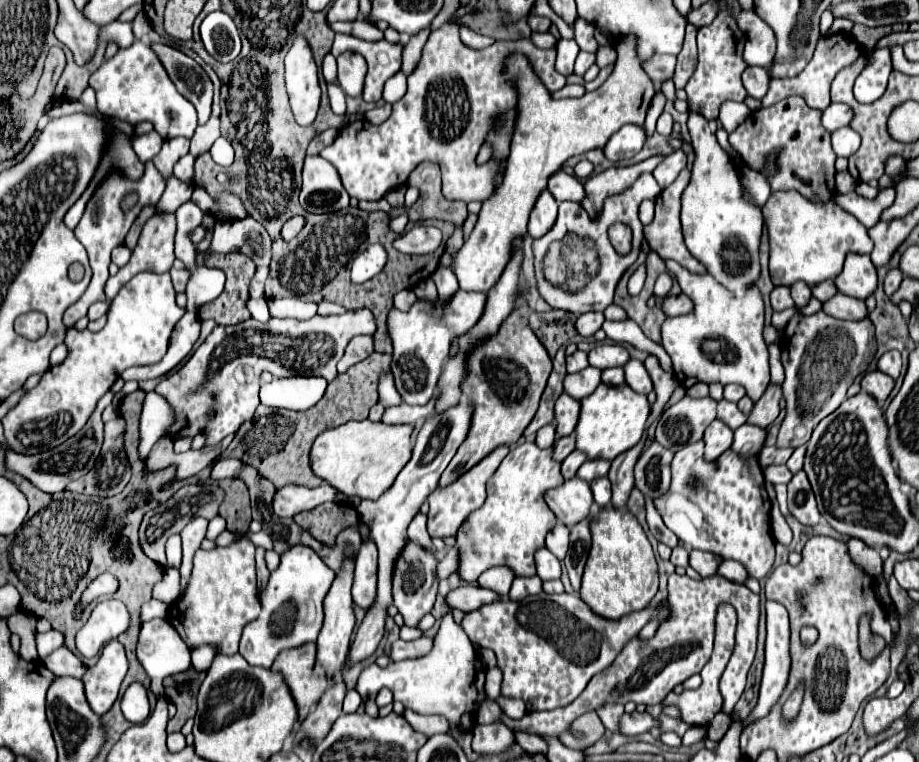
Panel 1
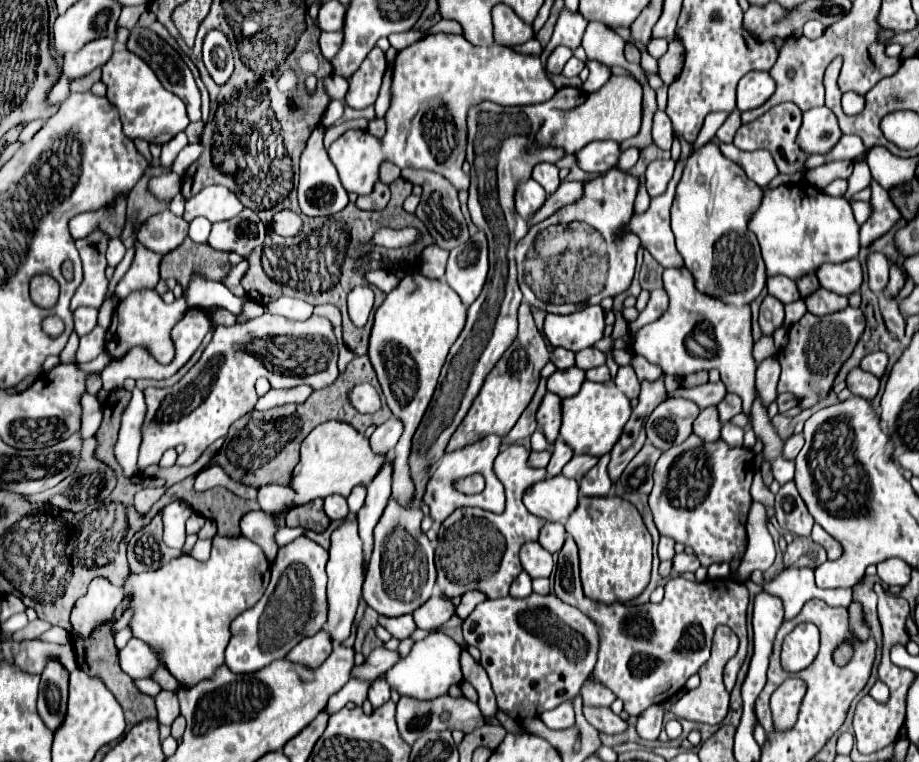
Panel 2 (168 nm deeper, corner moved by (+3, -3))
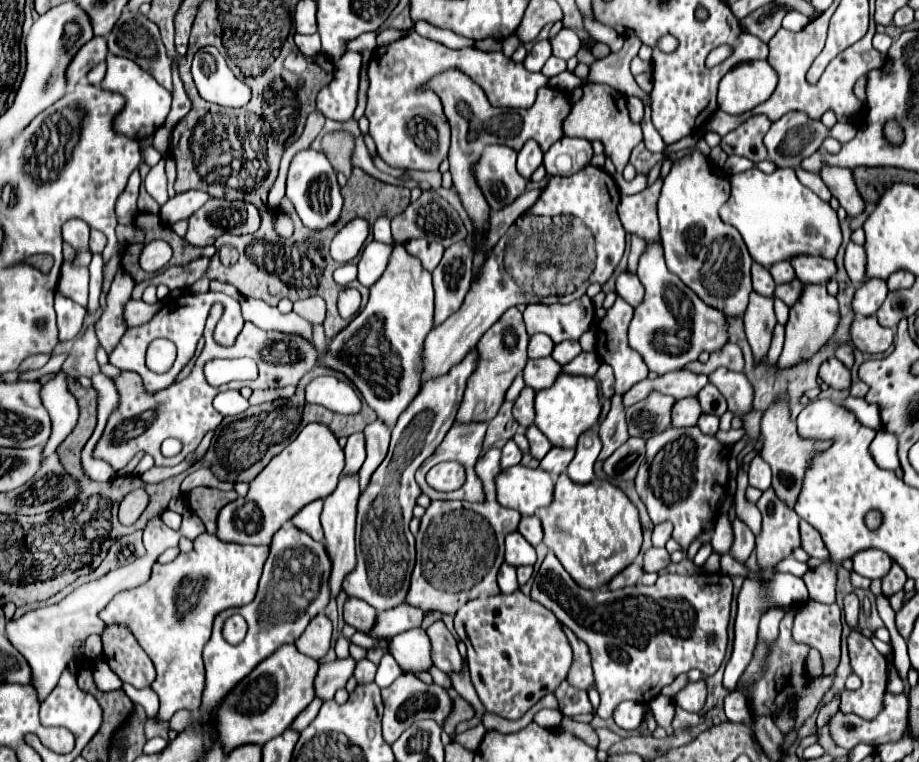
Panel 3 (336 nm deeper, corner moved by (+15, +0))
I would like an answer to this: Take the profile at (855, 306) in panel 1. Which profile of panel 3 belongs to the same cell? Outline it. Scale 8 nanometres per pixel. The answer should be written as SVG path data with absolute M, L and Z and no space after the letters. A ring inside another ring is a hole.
M792 279L790 283L776 285L776 293L774 293L774 297L776 297L776 299L782 299L782 301L790 307L790 305L794 305L794 303L798 301L800 293L802 293L802 283L800 283L798 279Z

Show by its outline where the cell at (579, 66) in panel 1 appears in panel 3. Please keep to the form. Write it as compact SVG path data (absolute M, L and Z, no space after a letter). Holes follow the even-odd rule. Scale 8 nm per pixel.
M550 57L550 59L544 63L542 73L544 73L546 77L554 77L554 75L562 73L564 69L566 69L566 63L564 63L564 61L560 61L558 57Z

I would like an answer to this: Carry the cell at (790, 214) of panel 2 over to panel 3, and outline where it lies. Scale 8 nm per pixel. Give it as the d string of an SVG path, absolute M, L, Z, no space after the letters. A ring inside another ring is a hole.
M720 169L720 177L730 183L730 199L722 205L720 217L740 231L750 257L756 263L770 267L778 261L788 261L794 255L836 257L842 243L838 215L826 201L810 193L810 189L796 179L794 169L776 169L770 175L758 169L728 175Z

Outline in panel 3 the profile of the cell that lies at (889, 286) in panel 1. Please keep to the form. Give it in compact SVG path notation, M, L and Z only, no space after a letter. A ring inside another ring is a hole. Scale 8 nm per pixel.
M856 243L846 245L846 255L844 255L844 267L848 271L848 277L852 279L854 285L862 285L864 281L864 247Z

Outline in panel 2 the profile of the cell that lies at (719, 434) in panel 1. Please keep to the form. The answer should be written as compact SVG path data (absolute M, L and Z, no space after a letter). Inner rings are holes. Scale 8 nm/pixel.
M714 406L704 408L694 422L694 434L706 442L720 440L720 428L722 428L722 424L718 420L718 412Z

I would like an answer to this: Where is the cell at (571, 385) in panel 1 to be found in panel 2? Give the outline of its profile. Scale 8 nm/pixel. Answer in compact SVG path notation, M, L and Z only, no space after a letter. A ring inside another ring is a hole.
M568 368L568 370L556 370L550 378L548 378L548 392L558 394L560 398L570 398L576 392L580 392L582 384L586 382L584 378L584 370L580 368Z

